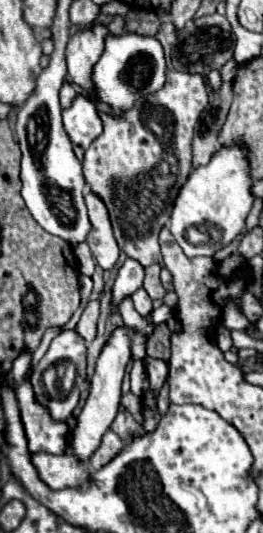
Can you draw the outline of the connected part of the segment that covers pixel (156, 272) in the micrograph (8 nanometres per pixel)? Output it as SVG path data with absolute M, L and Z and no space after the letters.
M158 263L146 267L144 289L148 291L148 295L150 295L152 299L164 299L164 295L166 295L166 289L164 289L162 283L160 283L160 269L162 269L162 267L160 267Z

